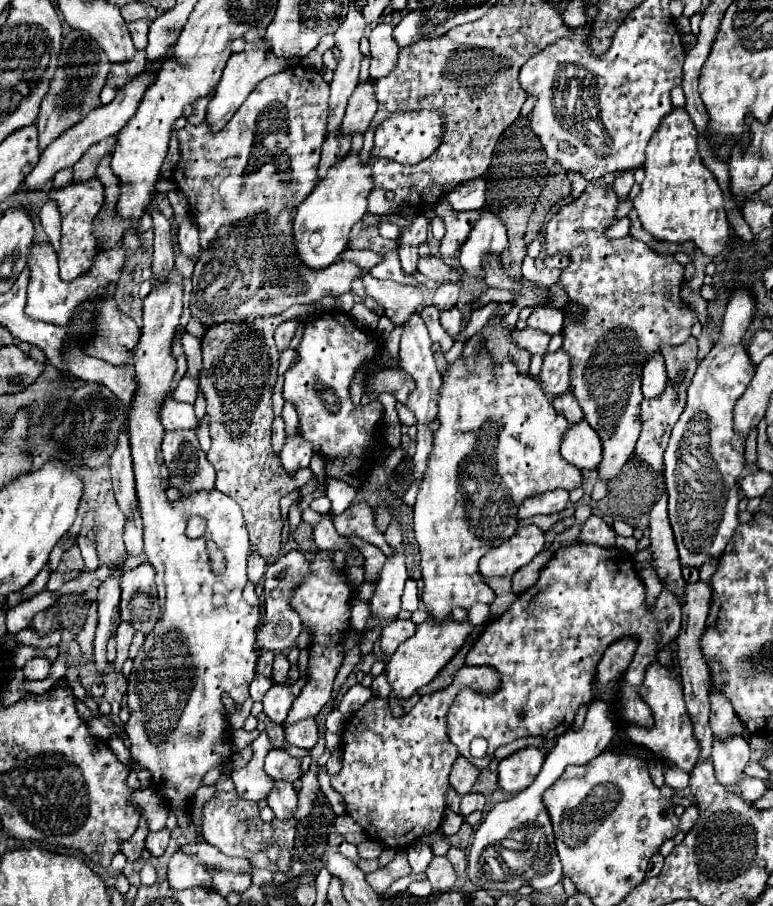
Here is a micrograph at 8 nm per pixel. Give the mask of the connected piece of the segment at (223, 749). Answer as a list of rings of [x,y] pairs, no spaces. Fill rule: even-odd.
[[[169,281],[161,283],[161,287],[153,287],[143,301],[141,339],[135,347],[137,395],[129,407],[129,437],[137,501],[143,517],[143,547],[149,563],[157,571],[155,583],[163,607],[161,619],[133,659],[133,671],[127,679],[127,707],[131,719],[125,725],[125,731],[131,741],[131,755],[153,775],[151,785],[159,785],[157,791],[175,811],[179,827],[187,827],[187,799],[191,799],[195,789],[201,787],[209,769],[223,767],[233,755],[231,743],[225,737],[229,723],[221,703],[221,693],[237,695],[237,699],[249,697],[249,683],[255,677],[257,663],[253,645],[261,611],[259,607],[247,605],[241,595],[247,583],[249,555],[249,535],[241,507],[217,489],[197,491],[181,501],[169,501],[165,495],[169,485],[169,473],[161,455],[165,429],[157,413],[169,393],[175,373],[171,343],[179,327],[181,311],[181,283]],[[193,515],[207,521],[207,531],[201,539],[189,539],[185,535],[187,519]],[[205,539],[215,541],[223,551],[227,559],[225,573],[215,575],[211,571]]]

